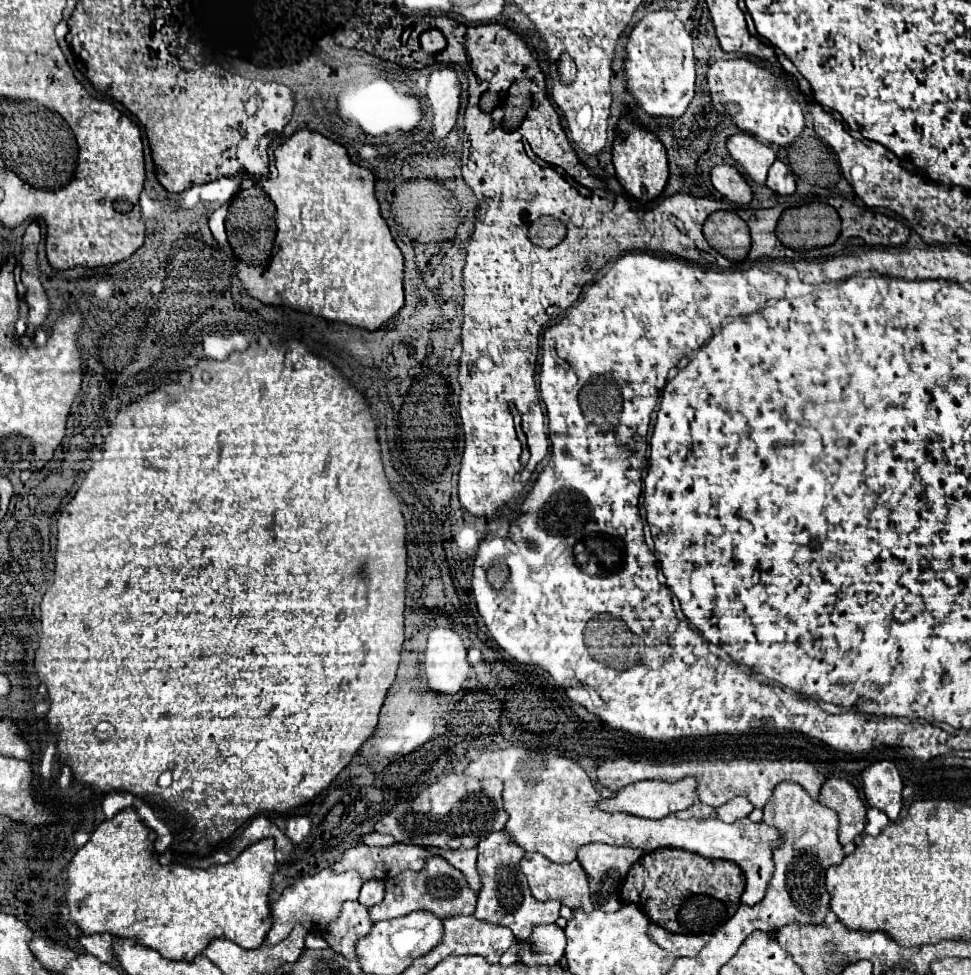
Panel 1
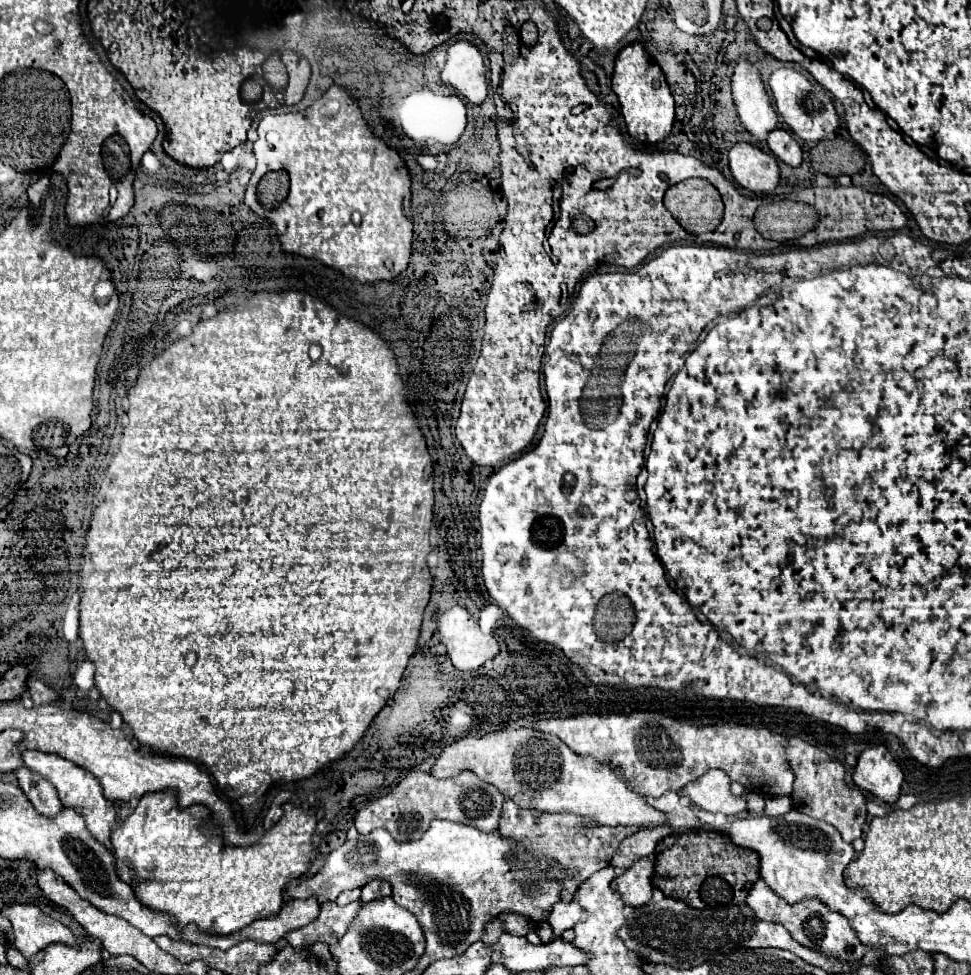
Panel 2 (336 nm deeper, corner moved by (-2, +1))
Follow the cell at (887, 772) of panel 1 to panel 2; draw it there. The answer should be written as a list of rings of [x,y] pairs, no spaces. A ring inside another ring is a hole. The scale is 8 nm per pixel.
[[[875,746],[863,750],[857,758],[853,782],[861,790],[871,792],[875,798],[895,804],[903,784],[903,772],[885,746]]]

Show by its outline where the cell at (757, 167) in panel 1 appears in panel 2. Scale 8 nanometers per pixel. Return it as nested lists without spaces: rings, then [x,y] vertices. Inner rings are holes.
[[[739,60],[733,74],[733,102],[743,128],[761,144],[777,128],[777,114],[761,82],[761,74],[747,60]]]

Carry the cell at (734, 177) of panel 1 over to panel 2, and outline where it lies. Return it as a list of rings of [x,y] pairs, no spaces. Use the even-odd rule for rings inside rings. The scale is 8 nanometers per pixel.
[[[747,142],[729,150],[729,170],[735,182],[751,192],[771,192],[779,182],[777,160]]]

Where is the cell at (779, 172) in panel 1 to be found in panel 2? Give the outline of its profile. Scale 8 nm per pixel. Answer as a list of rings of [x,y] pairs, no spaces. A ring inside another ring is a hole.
[[[781,128],[773,130],[773,134],[769,134],[769,138],[767,138],[767,144],[769,144],[769,148],[771,148],[771,152],[775,154],[777,160],[781,160],[781,162],[785,162],[787,166],[793,166],[793,168],[801,166],[803,152],[789,132],[785,132]]]

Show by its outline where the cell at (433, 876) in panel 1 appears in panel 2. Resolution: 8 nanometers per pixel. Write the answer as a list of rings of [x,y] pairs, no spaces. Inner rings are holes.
[[[355,900],[347,906],[339,906],[337,902],[323,902],[321,912],[313,924],[307,924],[299,930],[293,930],[285,938],[289,940],[289,944],[293,944],[297,948],[311,946],[315,942],[335,944],[337,938],[341,938],[347,932],[349,924],[357,916],[361,904],[363,904],[361,900]]]

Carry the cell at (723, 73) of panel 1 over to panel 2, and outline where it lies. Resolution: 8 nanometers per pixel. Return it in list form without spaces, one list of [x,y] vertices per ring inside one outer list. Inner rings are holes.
[[[777,68],[769,76],[769,88],[773,92],[773,100],[777,106],[777,114],[783,118],[783,122],[789,126],[791,134],[795,134],[801,140],[807,142],[817,142],[827,138],[829,134],[835,132],[839,126],[839,118],[833,108],[833,100],[825,88],[821,88],[815,80],[809,80],[801,72],[793,68]]]

